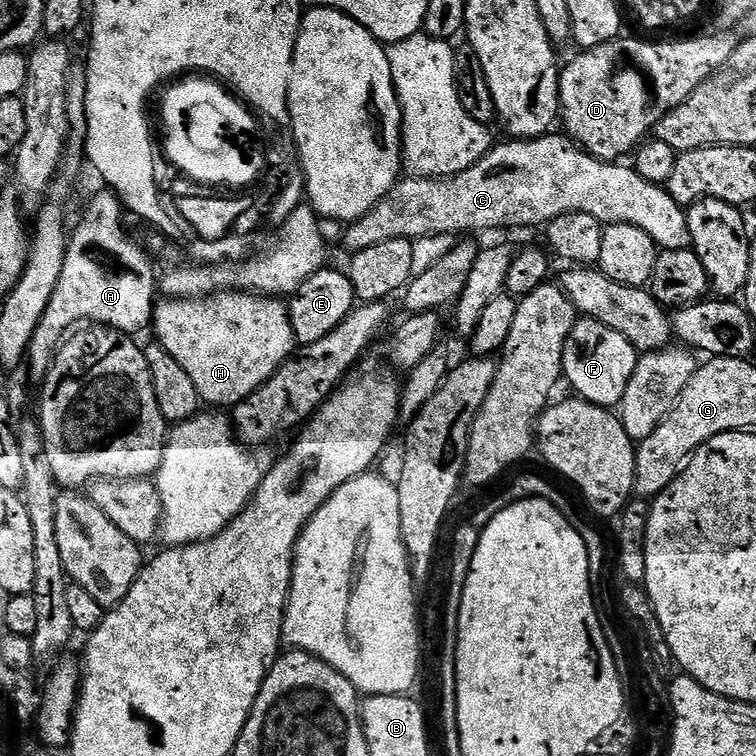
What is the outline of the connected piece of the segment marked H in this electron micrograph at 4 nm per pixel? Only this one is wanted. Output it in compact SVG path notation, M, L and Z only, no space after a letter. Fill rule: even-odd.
M225 290L199 300L164 298L152 310L151 331L156 331L155 343L161 344L190 374L194 390L198 390L201 401L208 404L235 406L254 394L293 355L296 335L288 317L288 304L283 299L262 296L243 290Z

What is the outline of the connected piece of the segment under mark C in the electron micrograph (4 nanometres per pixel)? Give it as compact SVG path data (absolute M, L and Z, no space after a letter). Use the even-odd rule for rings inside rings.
M549 134L547 136L539 136L536 140L513 140L509 139L508 144L500 144L493 147L486 155L481 156L480 160L474 166L470 166L466 170L462 170L457 176L446 176L443 178L404 178L395 184L386 194L386 198L382 198L382 202L378 202L378 206L374 206L374 210L370 210L361 220L353 220L347 225L348 233L344 236L344 244L349 248L349 253L355 254L366 250L370 246L378 246L378 242L390 242L391 240L411 240L413 242L420 240L423 236L455 236L459 237L460 232L468 232L464 234L476 234L472 232L488 232L491 228L536 228L539 226L547 226L550 221L559 216L565 216L571 212L581 212L588 214L594 218L598 218L601 225L610 224L629 224L630 226L638 226L638 230L646 230L646 234L650 234L650 238L656 243L657 249L673 252L679 248L688 248L690 244L690 230L688 229L687 211L678 203L674 202L667 187L659 184L651 184L646 182L646 178L642 178L636 172L635 167L624 165L624 162L605 162L595 160L589 156L587 152L581 150L577 145L568 139L567 135Z

